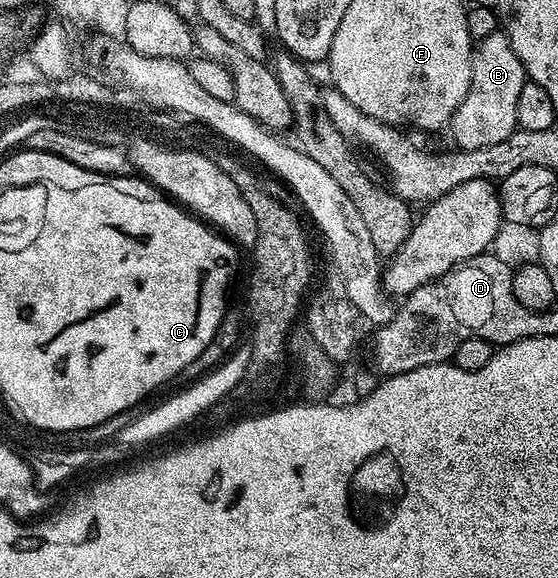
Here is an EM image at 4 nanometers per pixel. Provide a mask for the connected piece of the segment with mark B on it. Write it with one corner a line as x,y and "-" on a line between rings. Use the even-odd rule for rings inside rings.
497,31
485,39
481,39
474,46
471,54
471,82
465,99
461,99
461,107
451,116
449,134
456,141
460,150
489,147
493,143
501,143
501,139
509,139
509,135
517,128
517,98
521,95
521,87
528,80
527,70
524,69
521,59
511,46
507,34

